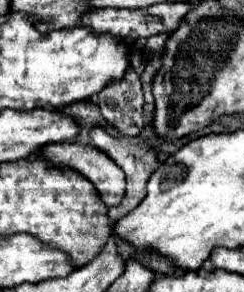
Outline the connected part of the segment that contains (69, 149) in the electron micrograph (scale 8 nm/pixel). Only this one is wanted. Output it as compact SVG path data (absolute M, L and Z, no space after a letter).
M73 141L53 143L39 153L57 165L67 165L85 175L99 191L107 207L115 207L125 197L125 173L117 163L97 147L85 147Z

